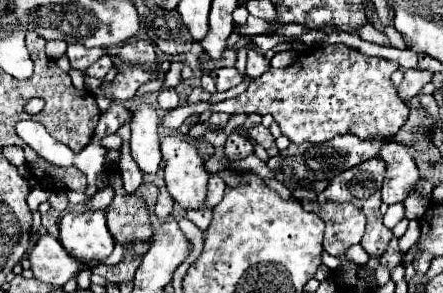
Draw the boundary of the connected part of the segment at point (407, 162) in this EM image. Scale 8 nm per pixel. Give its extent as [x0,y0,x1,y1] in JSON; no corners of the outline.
[381,143,421,205]

